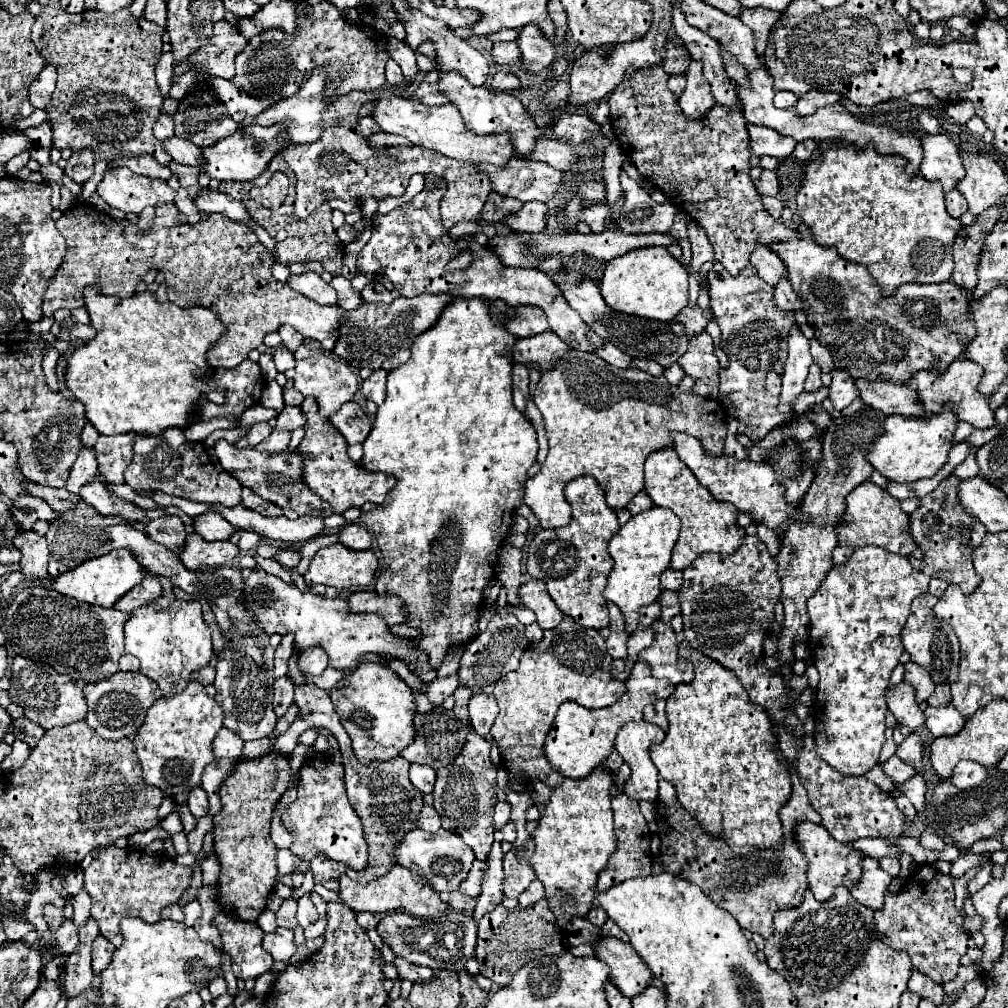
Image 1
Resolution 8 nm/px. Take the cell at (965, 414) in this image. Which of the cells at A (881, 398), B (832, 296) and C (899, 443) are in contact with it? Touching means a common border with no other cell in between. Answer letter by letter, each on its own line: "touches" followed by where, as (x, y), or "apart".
A: touches (919, 397)
B: touches (933, 370)
C: touches (943, 409)

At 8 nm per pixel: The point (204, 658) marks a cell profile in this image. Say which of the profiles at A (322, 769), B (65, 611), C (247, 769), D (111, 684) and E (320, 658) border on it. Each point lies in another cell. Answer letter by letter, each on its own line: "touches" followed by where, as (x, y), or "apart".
A: apart
B: touches (124, 633)
C: apart
D: touches (153, 680)
E: apart

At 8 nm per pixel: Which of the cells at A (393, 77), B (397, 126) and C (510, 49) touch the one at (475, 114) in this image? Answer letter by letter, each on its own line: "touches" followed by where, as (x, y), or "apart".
A: apart
B: touches (484, 134)
C: apart

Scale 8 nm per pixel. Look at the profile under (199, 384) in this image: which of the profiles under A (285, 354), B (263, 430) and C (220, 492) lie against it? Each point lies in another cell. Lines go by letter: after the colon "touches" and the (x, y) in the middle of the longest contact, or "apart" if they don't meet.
A: apart
B: apart
C: touches (161, 433)

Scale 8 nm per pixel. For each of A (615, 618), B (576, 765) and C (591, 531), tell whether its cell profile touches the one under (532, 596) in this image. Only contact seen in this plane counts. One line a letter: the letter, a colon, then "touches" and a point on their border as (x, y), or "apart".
A: apart
B: apart
C: touches (550, 594)

